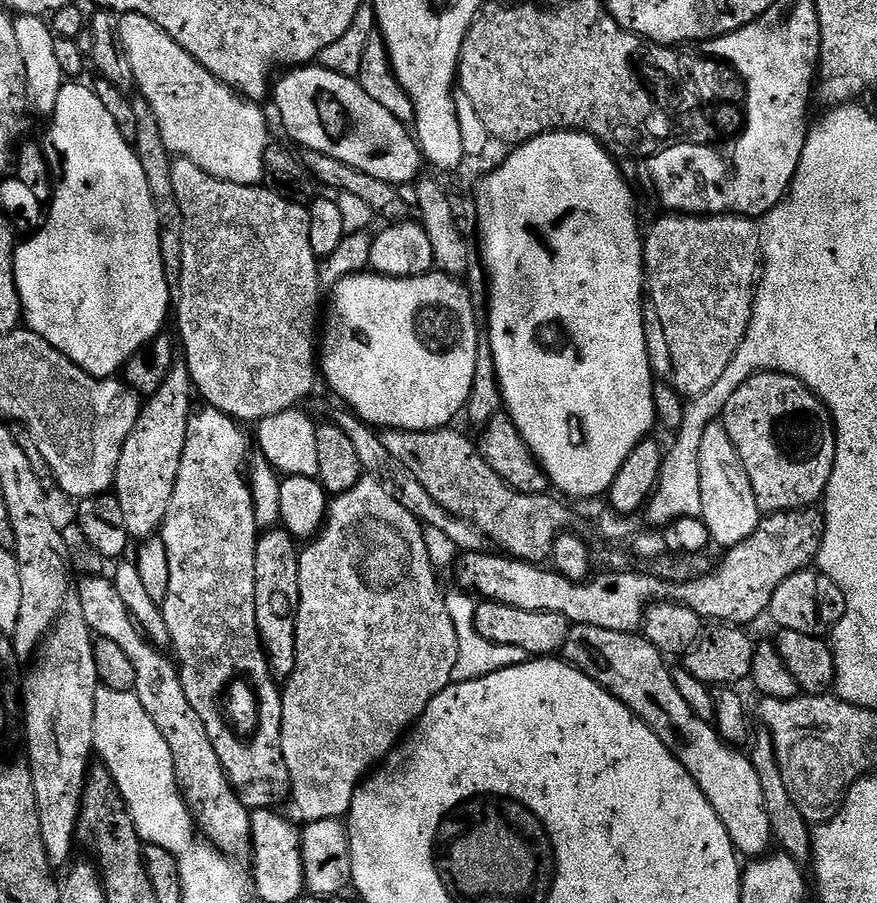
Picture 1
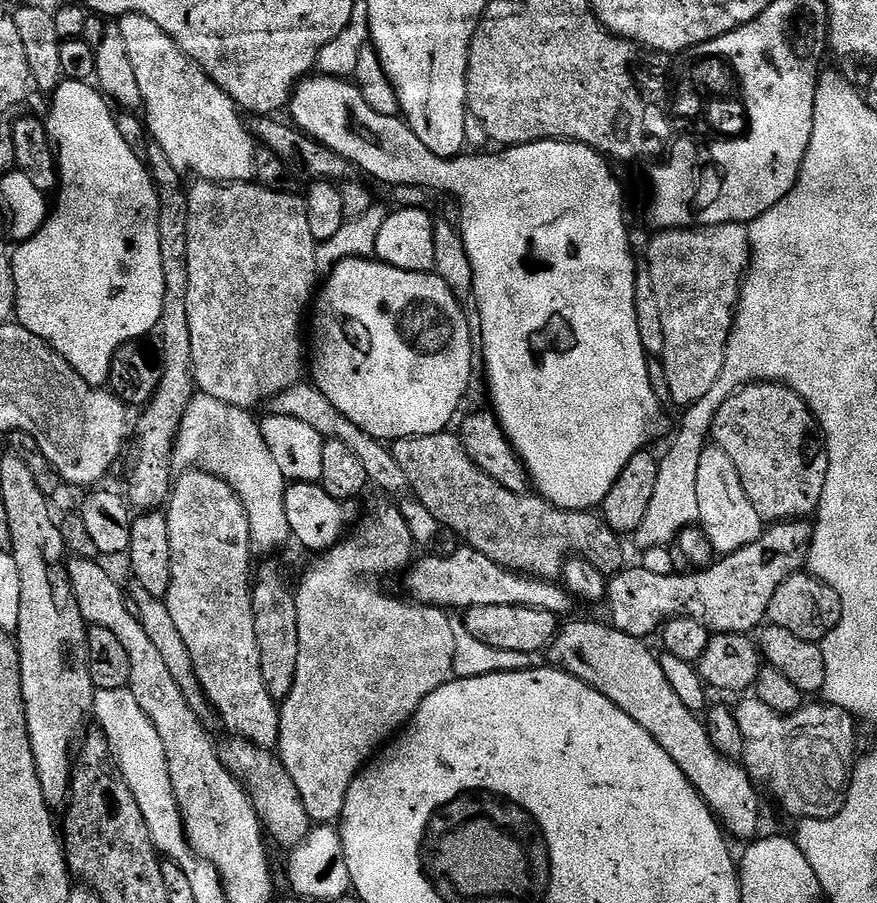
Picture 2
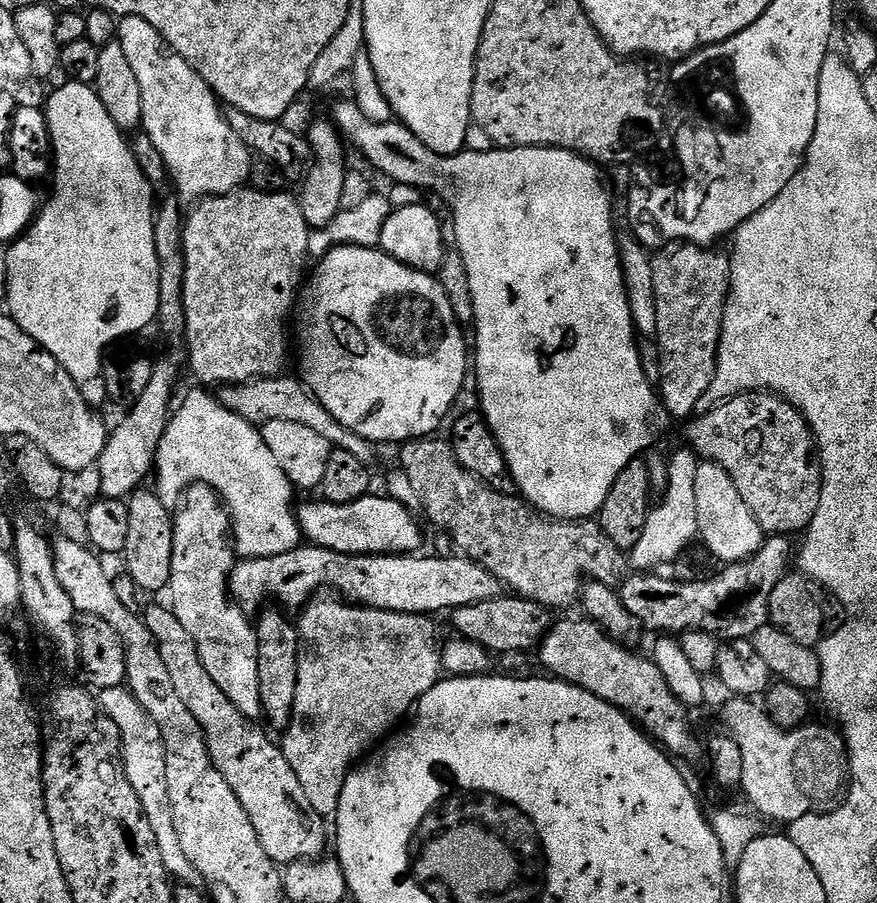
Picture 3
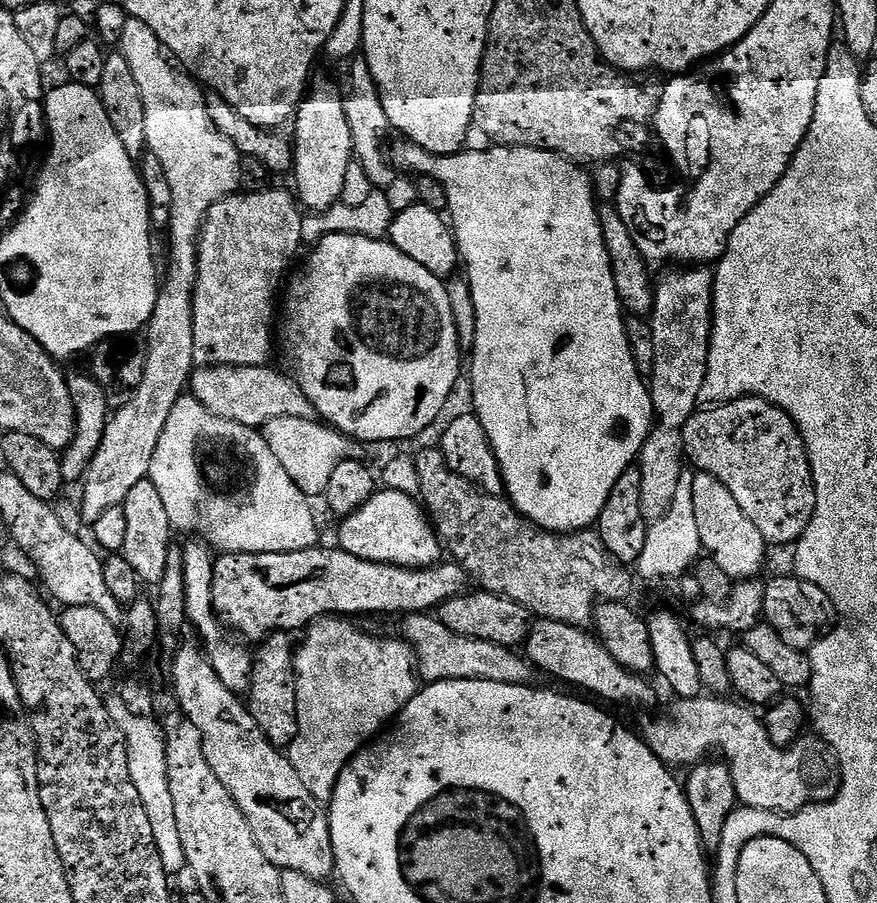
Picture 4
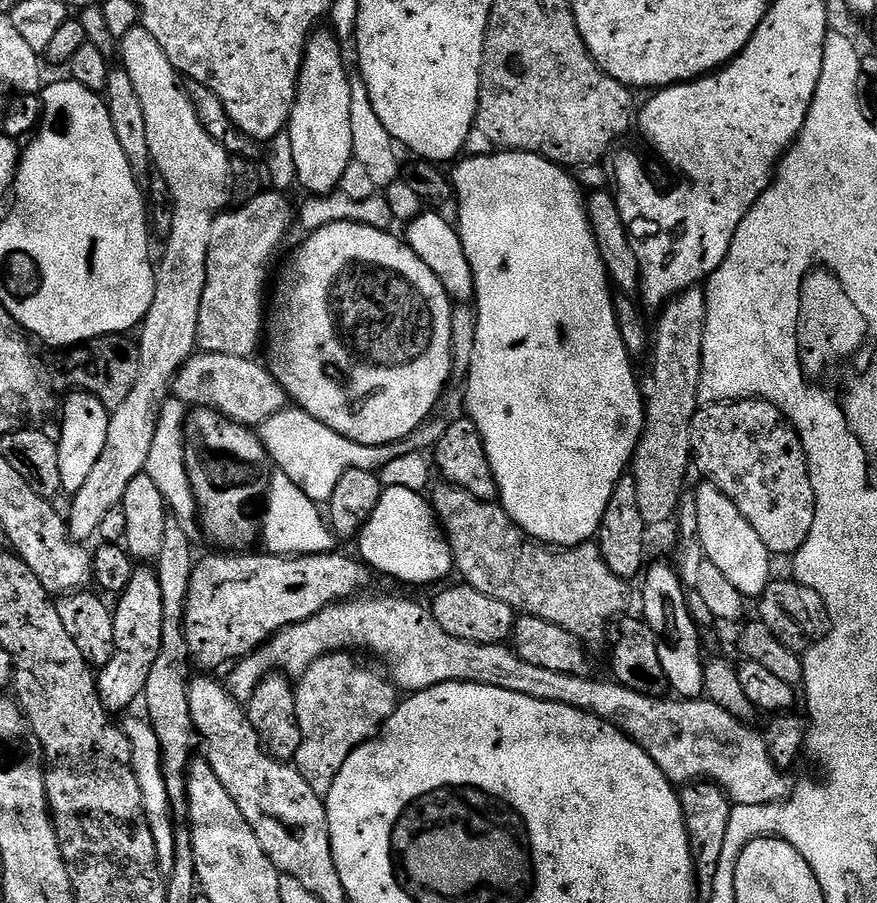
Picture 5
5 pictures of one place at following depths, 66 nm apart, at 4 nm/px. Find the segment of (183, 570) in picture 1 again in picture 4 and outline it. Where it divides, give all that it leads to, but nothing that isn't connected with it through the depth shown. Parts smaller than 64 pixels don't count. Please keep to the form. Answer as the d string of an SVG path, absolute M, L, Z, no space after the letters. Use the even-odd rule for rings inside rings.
M192 538L189 544L183 545L184 573L186 574L186 610L188 611L187 623L193 624L200 631L199 639L206 649L208 661L214 666L218 678L222 678L225 686L237 694L247 693L252 685L252 666L254 652L243 639L237 638L229 629L220 623L219 616L214 610L214 566L216 556L213 549L203 539Z

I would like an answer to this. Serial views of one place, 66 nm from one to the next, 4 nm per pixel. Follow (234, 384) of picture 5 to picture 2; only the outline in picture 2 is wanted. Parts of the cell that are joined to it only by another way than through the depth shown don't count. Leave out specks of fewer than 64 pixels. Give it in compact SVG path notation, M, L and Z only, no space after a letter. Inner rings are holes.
M299 382L291 386L290 390L282 390L282 394L275 396L270 402L271 415L284 415L286 418L296 418L301 422L306 422L311 429L316 430L324 440L337 440L354 450L354 454L361 460L362 466L366 469L369 485L381 488L384 492L404 492L409 491L408 479L402 470L402 466L392 456L391 447L383 440L375 440L366 430L358 430L354 422L350 422L344 414L339 413L331 404L330 398L322 394L315 384L311 382Z

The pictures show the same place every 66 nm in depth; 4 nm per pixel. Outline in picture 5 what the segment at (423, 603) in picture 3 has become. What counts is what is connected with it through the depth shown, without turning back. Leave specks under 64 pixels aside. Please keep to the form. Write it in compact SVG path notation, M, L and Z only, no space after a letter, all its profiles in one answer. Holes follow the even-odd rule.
M256 550L249 551L247 554L216 554L220 556L204 556L196 560L196 569L190 578L190 594L186 602L186 610L184 611L184 634L188 643L188 655L191 663L200 667L199 671L204 674L212 674L215 668L220 668L223 664L231 665L233 662L239 661L241 658L248 656L251 652L255 652L257 648L267 644L277 632L281 632L284 628L294 626L298 622L306 622L310 618L314 618L314 614L318 614L323 608L329 608L331 604L342 600L351 600L363 593L364 588L374 579L374 573L367 564L359 559L351 560L348 556L343 556L340 550L323 552L322 554L314 554L313 556L273 556L271 554L263 554L259 556Z

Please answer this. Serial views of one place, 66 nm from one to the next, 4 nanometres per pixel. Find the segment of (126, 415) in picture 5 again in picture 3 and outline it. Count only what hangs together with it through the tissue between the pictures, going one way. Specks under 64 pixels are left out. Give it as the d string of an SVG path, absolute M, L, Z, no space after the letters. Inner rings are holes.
M123 17L118 24L118 42L142 90L143 135L158 146L174 188L176 184L175 195L192 206L207 197L223 196L247 185L252 175L253 153L227 124L225 109L212 87L168 47L146 18ZM168 360L159 361L159 363L156 364L154 374L150 378L150 386L146 386L146 390L142 393L142 398L138 398L138 402L127 409L128 417L126 417L117 428L113 427L111 429L108 442L98 461L98 467L101 472L101 490L105 497L112 500L124 500L132 496L132 494L145 483L143 480L146 479L147 476L149 479L150 473L154 468L156 451L162 442L162 434L166 430L170 413L174 408L174 400L172 404L172 391L174 391L175 388L175 366Z

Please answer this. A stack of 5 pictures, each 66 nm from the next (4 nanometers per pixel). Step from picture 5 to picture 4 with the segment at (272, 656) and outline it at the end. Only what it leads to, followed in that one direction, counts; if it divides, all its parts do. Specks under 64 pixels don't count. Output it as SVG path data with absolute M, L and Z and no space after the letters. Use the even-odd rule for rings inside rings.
M408 614L403 620L403 639L412 645L418 661L419 675L425 681L489 680L503 684L533 683L534 669L519 651L503 648L494 642L482 642L478 638L462 638L454 634L454 630L446 630L446 626L442 626L439 618L432 614ZM701 694L689 700L677 699L675 703L668 716L652 716L645 722L642 738L646 746L669 766L691 766L715 756L722 758L732 771L736 798L743 807L791 814L809 804L827 804L840 792L840 760L832 753L832 747L815 735L805 735L788 748L779 748L770 740L763 719L756 717L751 707L735 699Z

